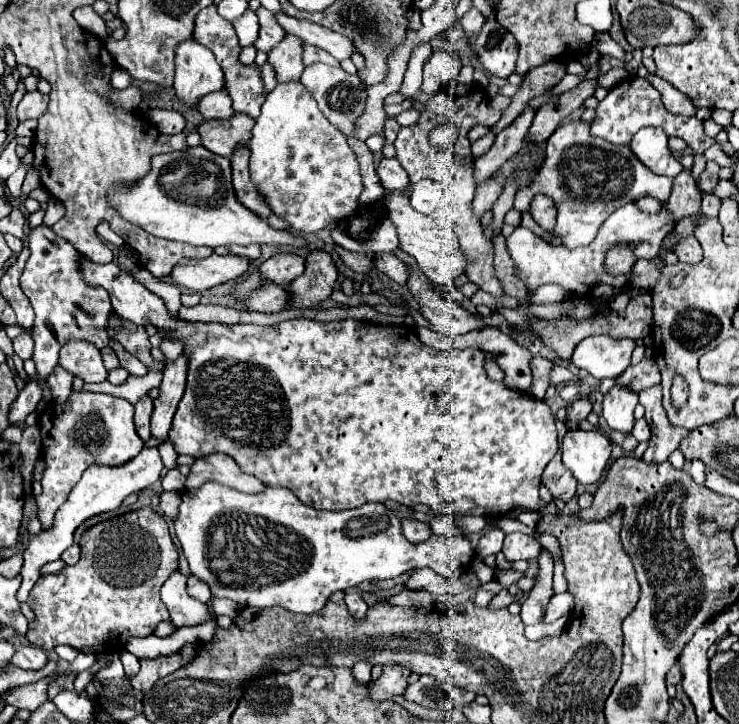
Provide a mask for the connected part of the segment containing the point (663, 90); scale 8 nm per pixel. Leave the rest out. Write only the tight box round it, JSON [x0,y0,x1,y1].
[648,74,696,117]

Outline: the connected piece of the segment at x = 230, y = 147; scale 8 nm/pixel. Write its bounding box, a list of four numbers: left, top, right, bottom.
[198,114,254,156]

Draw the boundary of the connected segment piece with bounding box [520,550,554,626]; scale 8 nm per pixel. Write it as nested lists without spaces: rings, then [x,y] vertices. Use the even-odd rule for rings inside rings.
[[[546,550],[540,552],[540,558],[538,558],[538,564],[540,564],[540,572],[534,580],[534,588],[532,592],[528,594],[528,598],[524,600],[522,604],[522,622],[524,625],[534,625],[543,621],[544,608],[546,604],[550,602],[550,596],[554,596],[552,592],[552,570],[554,570],[554,564],[552,564],[552,558]]]

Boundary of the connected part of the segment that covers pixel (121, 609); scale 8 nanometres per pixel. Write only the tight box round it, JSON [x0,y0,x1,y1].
[26,508,178,652]

